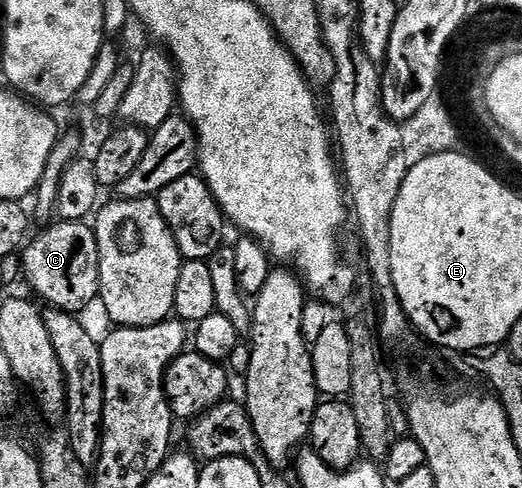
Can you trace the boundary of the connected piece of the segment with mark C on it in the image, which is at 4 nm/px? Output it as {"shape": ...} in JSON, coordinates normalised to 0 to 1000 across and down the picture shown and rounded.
{"shape":[[[107,453],[109,459],[102,461],[98,467],[82,473],[73,486],[71,482],[50,502],[48,510],[42,514],[42,564],[46,572],[54,574],[57,586],[82,611],[94,619],[92,625],[115,633],[128,641],[155,643],[163,631],[170,629],[178,619],[184,621],[188,607],[192,605],[193,590],[193,518],[190,516],[188,488],[184,473],[161,453]]]}

